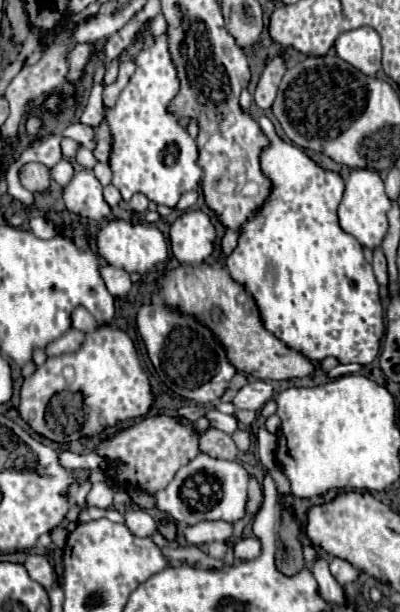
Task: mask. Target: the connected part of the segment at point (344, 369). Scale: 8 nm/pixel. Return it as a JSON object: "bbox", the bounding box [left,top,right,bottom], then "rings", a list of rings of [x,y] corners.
{"bbox":[328,363,362,379],"rings":[[[351,363],[351,364],[339,364],[332,370],[328,372],[328,377],[331,379],[338,378],[339,376],[352,374],[360,371],[362,366],[358,363]]]}

